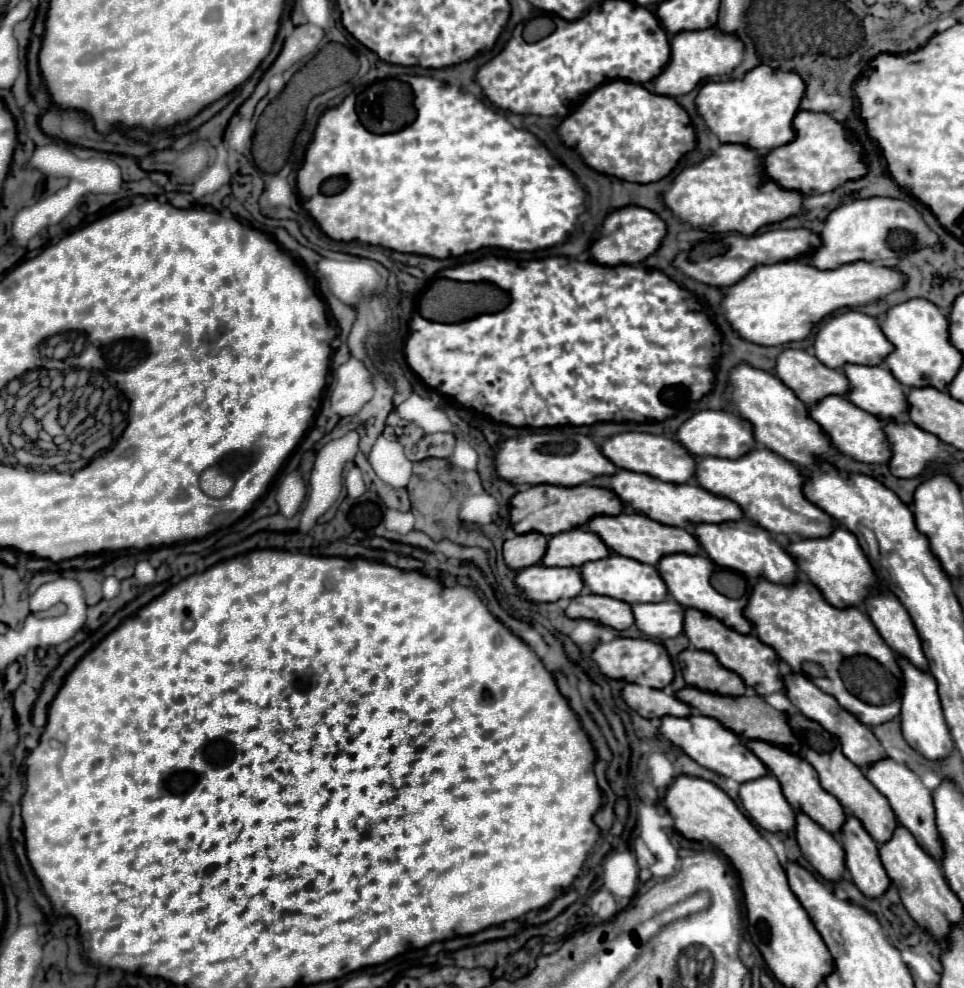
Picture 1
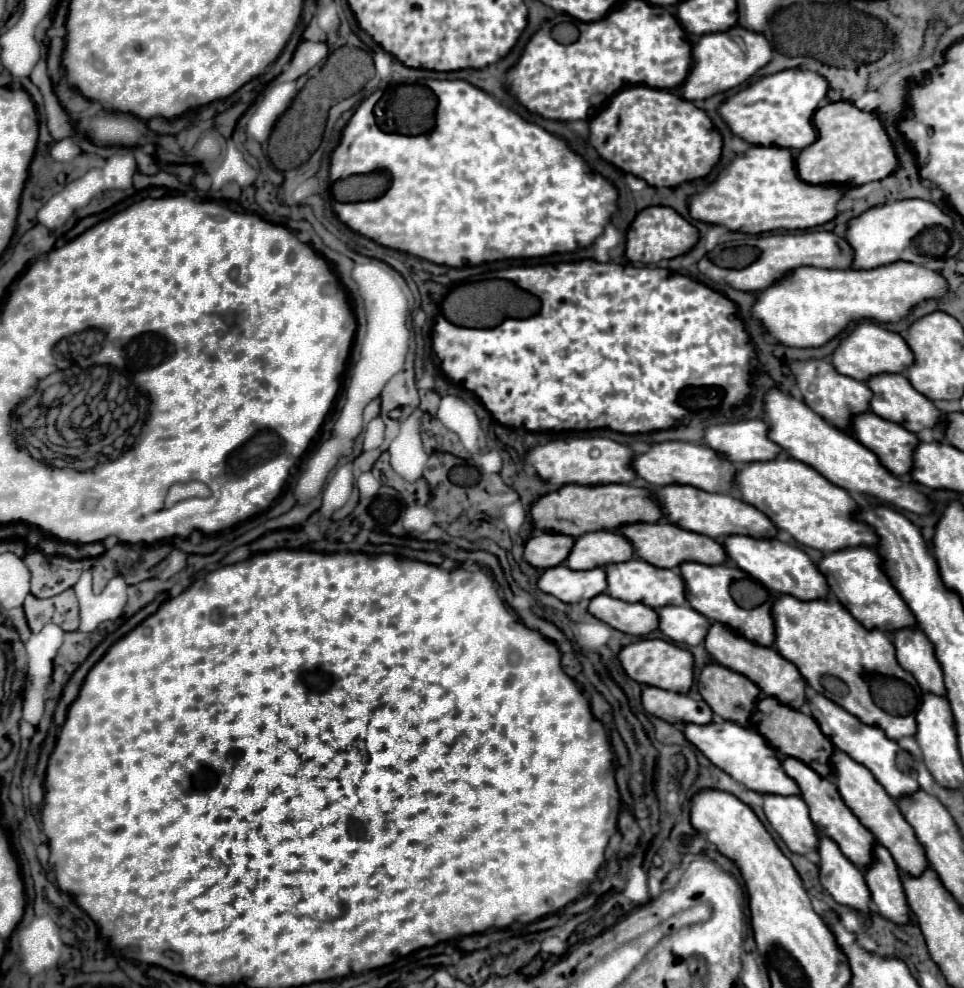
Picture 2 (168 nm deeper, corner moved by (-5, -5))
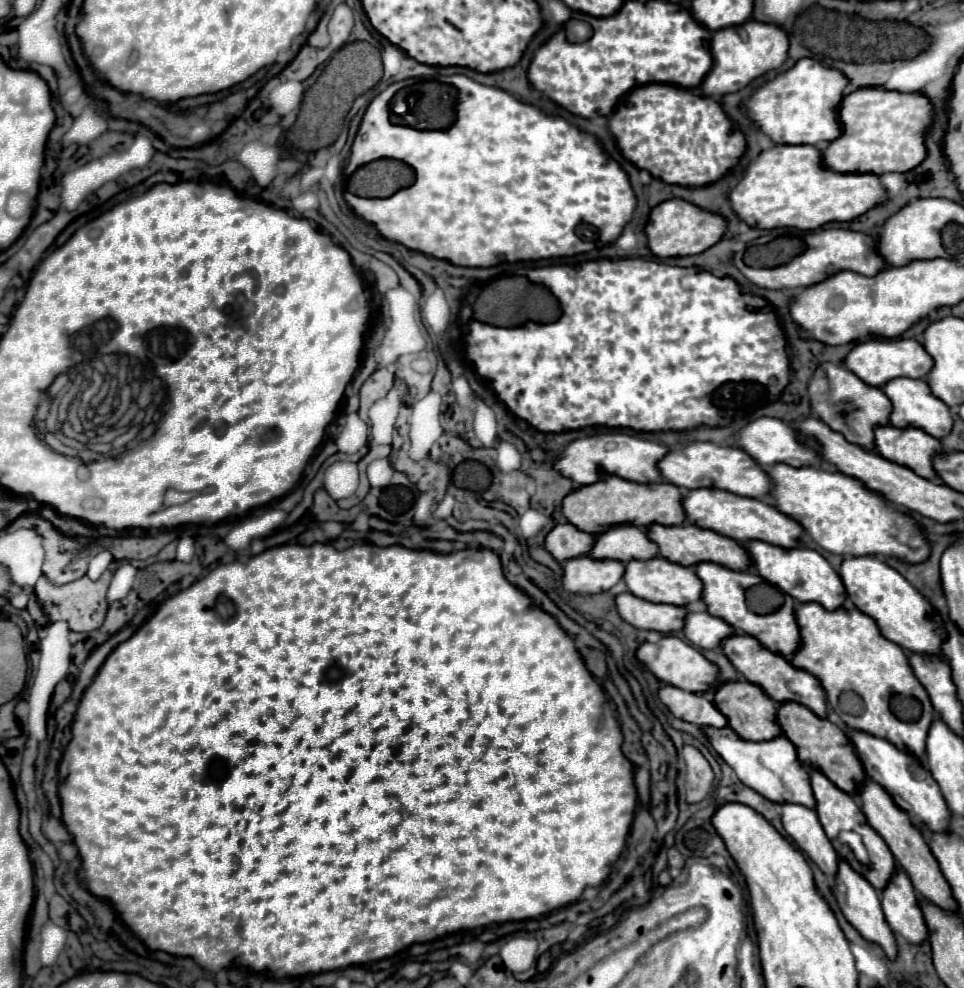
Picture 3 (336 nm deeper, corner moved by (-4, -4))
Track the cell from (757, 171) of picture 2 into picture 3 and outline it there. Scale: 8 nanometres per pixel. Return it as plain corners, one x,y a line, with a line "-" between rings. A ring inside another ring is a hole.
776,145
768,151
762,151
756,161
746,169
742,181
730,191
730,201
734,211
750,227
776,229
776,227
794,227
802,231
818,229
830,221
852,221
868,209
886,203
886,187
880,181
880,175
874,173
838,173
822,163
822,151
814,145

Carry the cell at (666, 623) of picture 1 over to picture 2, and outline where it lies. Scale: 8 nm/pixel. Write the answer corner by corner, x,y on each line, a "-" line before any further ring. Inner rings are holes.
663,606
657,610
659,630
677,644
701,644
711,622
687,606

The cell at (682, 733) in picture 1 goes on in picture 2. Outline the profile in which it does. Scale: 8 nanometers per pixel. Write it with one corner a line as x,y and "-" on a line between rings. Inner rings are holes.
725,720
725,722
711,722
705,726
685,724
683,734
703,756
711,760
711,764
727,772
733,780
737,780
745,788
755,790
759,794
783,794
783,796
799,794
799,790
795,790
795,782
791,782
791,778
787,778
787,774
779,766
781,760
777,752
773,752
773,748
767,742
763,742
763,736
755,728

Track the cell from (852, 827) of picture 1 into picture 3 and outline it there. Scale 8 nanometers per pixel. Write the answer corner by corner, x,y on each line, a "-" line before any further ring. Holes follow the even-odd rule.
898,869
882,891
882,909
892,931
908,943
920,945
928,937
928,927
924,923
914,885
902,869

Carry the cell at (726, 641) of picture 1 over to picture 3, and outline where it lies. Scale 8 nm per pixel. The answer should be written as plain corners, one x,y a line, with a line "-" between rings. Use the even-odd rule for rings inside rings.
734,635
734,637
728,637
722,643
722,653
732,661
732,665
750,683
758,685
776,703
794,701
794,703
800,703
800,705
812,709
818,717
826,717
828,715
828,709
826,709
826,693
824,693
820,681
814,675
810,675
810,673
806,673
802,669
794,669
782,655
772,653
770,649
762,647
756,637
750,637
750,635

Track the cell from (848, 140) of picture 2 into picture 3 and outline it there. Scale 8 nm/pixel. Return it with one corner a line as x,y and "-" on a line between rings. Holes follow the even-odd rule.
864,87
846,95
840,103
844,133
824,151
824,165
840,173
910,171
926,159
924,137
934,123
932,101
924,93
900,93
882,87

